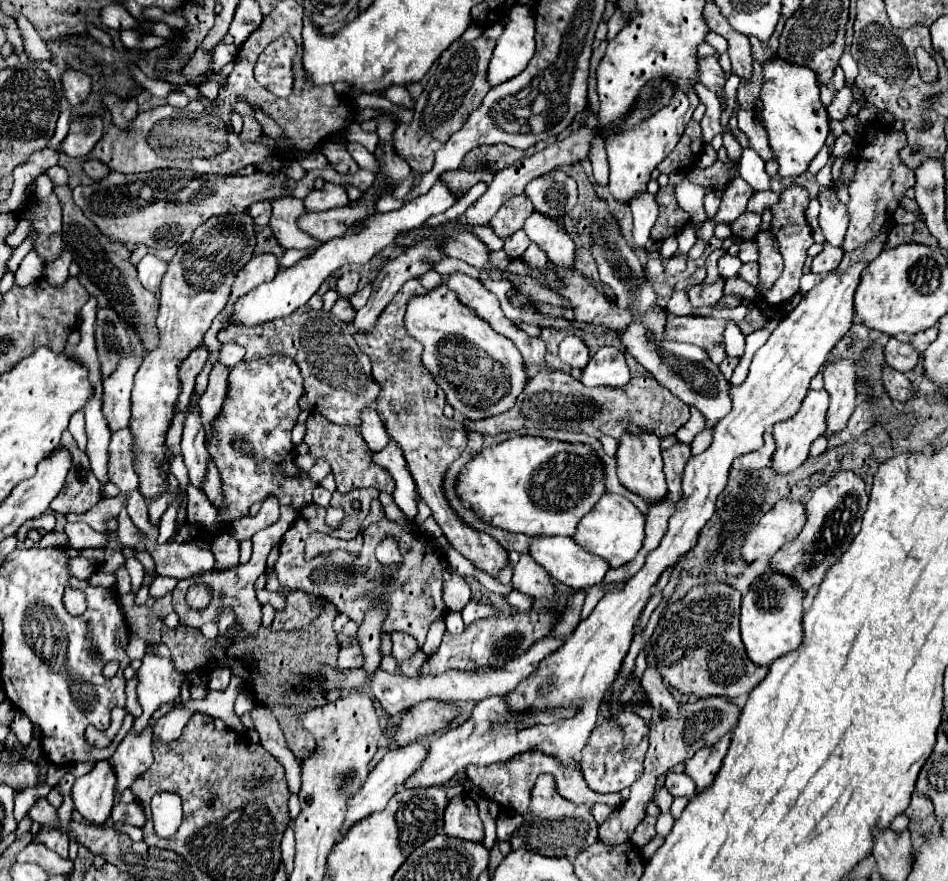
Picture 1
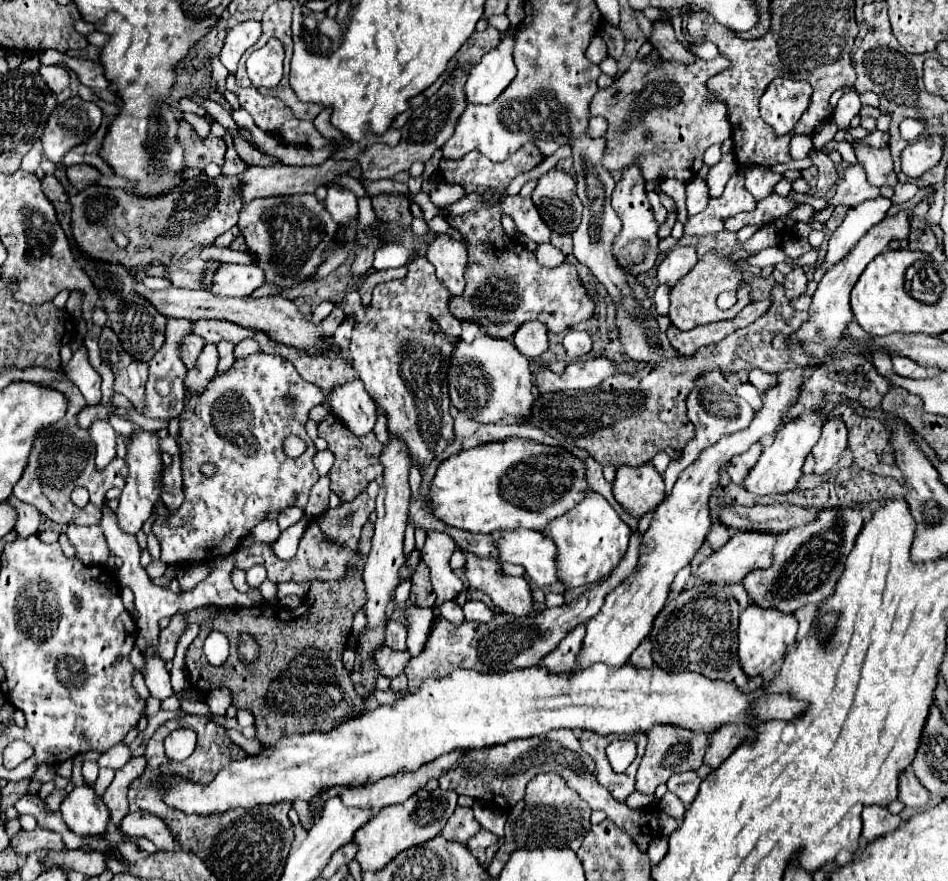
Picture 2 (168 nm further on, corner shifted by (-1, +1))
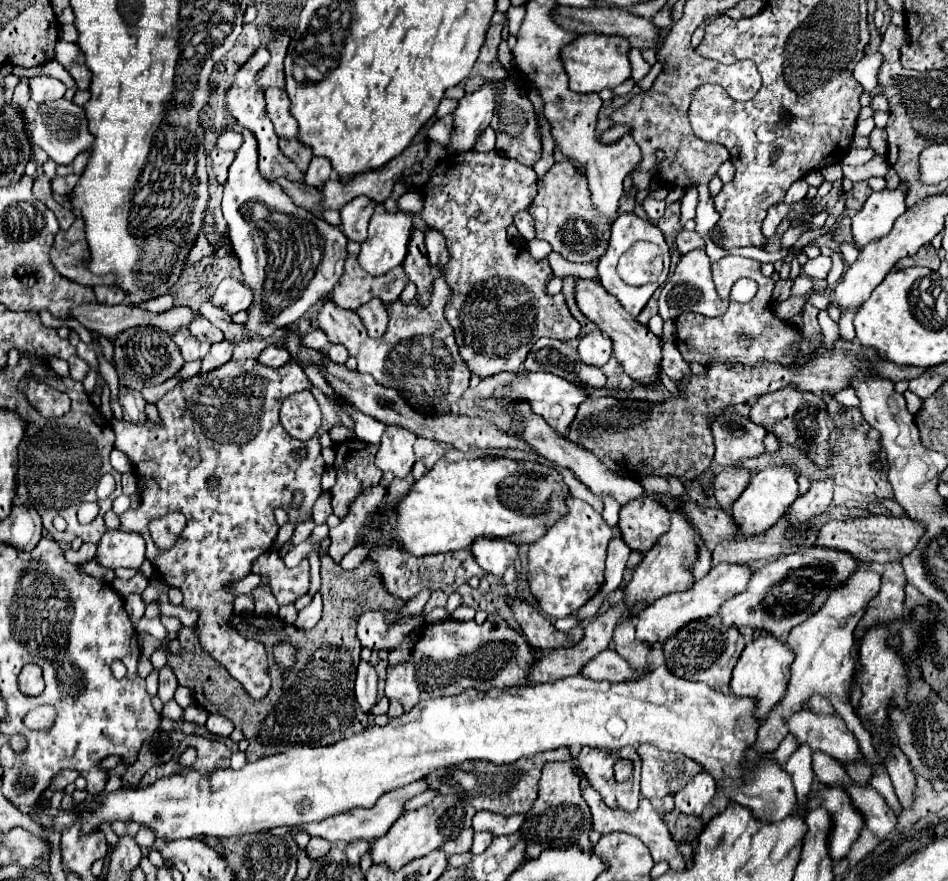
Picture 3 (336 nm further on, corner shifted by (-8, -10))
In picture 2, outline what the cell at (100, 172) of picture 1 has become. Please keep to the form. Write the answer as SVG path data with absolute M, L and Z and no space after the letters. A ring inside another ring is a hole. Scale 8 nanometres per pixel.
M73 165L73 167L67 169L69 181L71 181L79 191L85 189L87 185L93 185L99 175L101 175L101 173L99 173L95 167L91 167L91 165Z

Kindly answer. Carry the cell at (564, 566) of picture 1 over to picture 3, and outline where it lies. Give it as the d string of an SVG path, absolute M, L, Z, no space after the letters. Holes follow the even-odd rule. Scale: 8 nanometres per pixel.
M480 538L474 540L468 550L472 552L476 564L480 564L484 572L494 574L496 578L502 578L504 570L518 560L518 548L508 540Z

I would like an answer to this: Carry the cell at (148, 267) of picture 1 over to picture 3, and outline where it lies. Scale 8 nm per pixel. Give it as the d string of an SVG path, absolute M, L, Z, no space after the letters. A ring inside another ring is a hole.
M166 294L166 296L158 296L158 298L154 298L154 300L150 300L148 304L144 304L144 308L146 310L150 310L150 312L154 312L154 314L158 314L158 312L166 312L166 310L170 310L172 308L172 296L170 294Z

